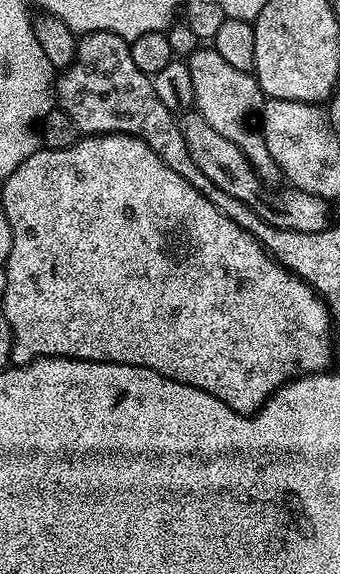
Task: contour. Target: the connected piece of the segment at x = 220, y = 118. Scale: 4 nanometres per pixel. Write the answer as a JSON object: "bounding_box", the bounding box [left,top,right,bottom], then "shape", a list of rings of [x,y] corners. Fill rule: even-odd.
{"bounding_box":[186,47,284,186],"shape":[[[214,47],[197,50],[192,57],[186,58],[186,63],[189,76],[193,79],[195,109],[199,116],[205,119],[205,123],[209,123],[209,127],[216,129],[217,135],[225,135],[229,143],[237,143],[237,147],[241,147],[245,159],[249,159],[252,171],[263,180],[264,185],[278,186],[284,176],[273,155],[269,155],[269,147],[265,147],[259,126],[265,100],[259,82],[252,74],[237,71],[237,67],[232,67],[225,59],[221,59]]]}

